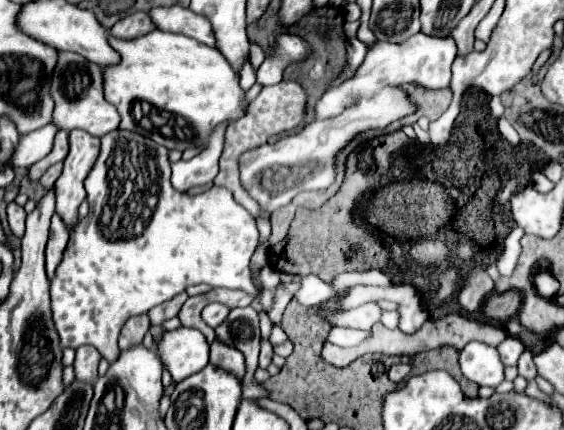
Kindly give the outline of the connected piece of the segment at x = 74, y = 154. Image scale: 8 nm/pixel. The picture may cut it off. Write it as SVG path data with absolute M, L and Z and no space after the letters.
M83 130L69 132L69 154L65 158L63 174L55 180L57 214L69 228L77 224L77 208L85 200L83 180L99 156L99 138Z

